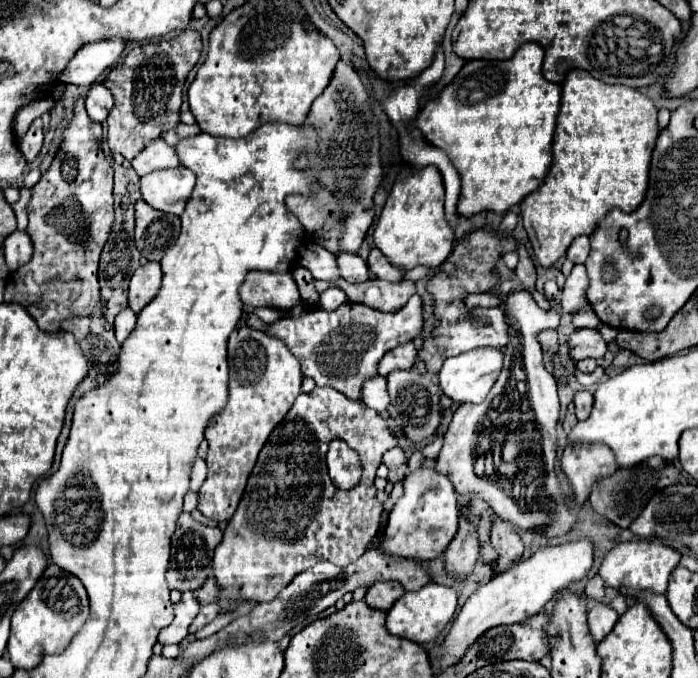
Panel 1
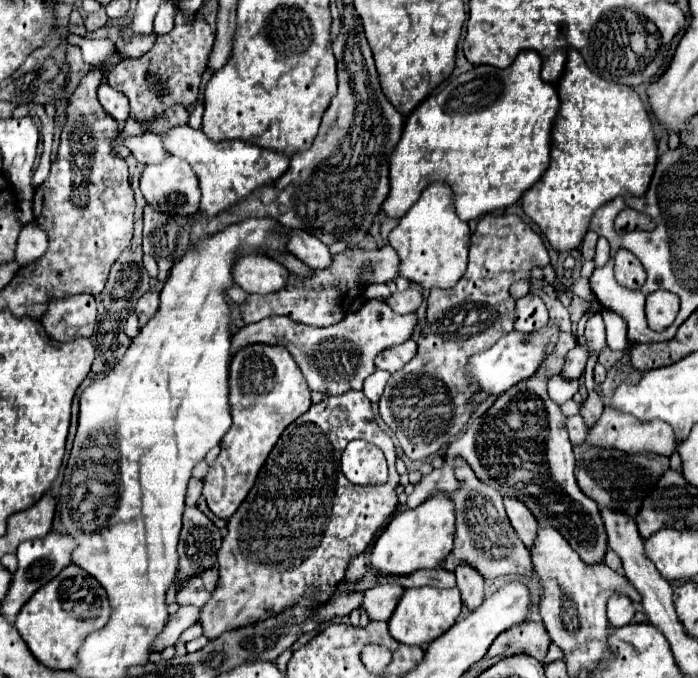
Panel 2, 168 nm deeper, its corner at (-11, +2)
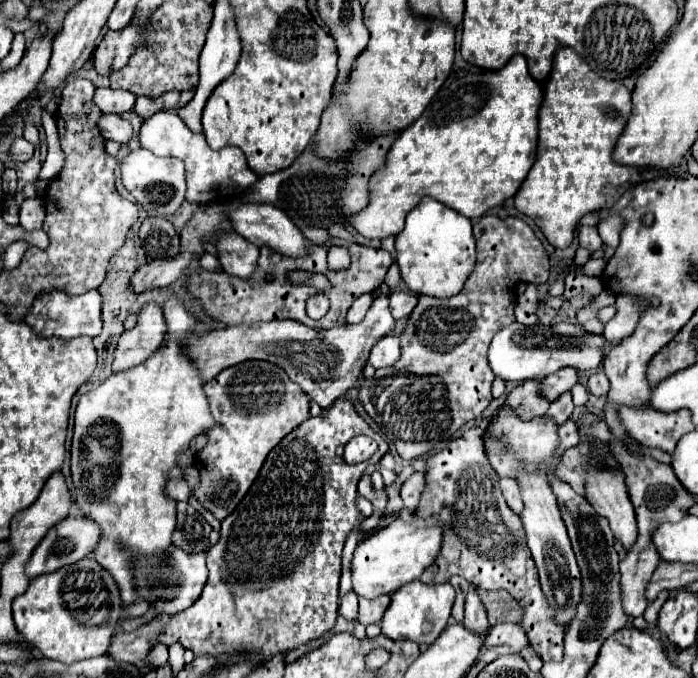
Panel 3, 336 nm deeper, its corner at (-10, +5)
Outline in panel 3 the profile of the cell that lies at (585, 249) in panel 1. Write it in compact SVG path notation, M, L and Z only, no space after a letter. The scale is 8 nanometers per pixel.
M583 225L583 227L579 229L579 245L585 247L585 249L589 249L589 251L601 249L603 243L601 243L601 237L599 237L599 233L597 233L597 227L587 227L587 225Z

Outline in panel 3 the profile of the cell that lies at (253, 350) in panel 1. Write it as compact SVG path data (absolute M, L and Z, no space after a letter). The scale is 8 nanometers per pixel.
M243 361L229 367L207 381L205 391L217 425L207 433L207 447L195 455L195 465L201 473L195 497L221 521L245 497L267 453L291 433L295 425L309 417L309 397L281 367L267 361Z

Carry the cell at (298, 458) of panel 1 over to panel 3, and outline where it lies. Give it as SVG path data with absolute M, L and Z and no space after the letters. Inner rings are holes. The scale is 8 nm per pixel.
M337 399L331 407L325 407L321 411L321 415L313 417L309 415L307 421L303 421L303 425L299 425L297 429L293 429L289 435L285 435L277 447L271 449L271 453L267 455L261 471L259 471L259 477L253 481L251 489L247 491L247 495L243 497L243 501L235 507L235 511L225 517L221 521L221 539L217 541L217 545L209 547L207 549L207 569L209 569L209 581L199 597L197 603L193 603L189 609L177 613L171 617L171 625L167 625L167 629L163 631L163 637L159 637L159 643L165 643L165 645L171 645L171 643L181 643L183 647L191 649L195 655L219 655L219 653L233 653L233 651L239 651L239 649L263 649L263 653L267 653L265 659L273 657L275 653L285 653L285 651L291 651L311 639L317 639L321 637L325 631L329 631L333 625L335 625L335 617L337 617L337 605L339 605L339 577L341 577L341 551L343 551L343 545L349 537L349 533L363 521L361 517L361 511L357 507L357 481L363 474L367 465L373 465L373 463L379 463L379 459L389 451L389 443L379 435L375 433L361 417L359 413L355 411L353 403L347 401L347 399ZM355 435L369 435L373 437L377 443L379 443L379 449L368 461L365 466L359 465L347 465L343 461L343 447L345 443L355 437Z

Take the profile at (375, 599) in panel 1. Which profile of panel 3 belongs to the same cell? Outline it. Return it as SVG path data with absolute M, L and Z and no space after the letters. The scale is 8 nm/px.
M379 595L375 599L359 597L359 617L357 617L357 621L363 623L363 625L369 625L369 623L379 625L387 607L389 607L389 603L391 603L391 595Z

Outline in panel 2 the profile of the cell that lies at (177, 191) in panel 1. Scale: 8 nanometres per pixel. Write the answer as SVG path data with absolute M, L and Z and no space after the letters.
M166 156L160 164L144 166L144 170L140 174L140 190L146 198L146 202L164 214L192 216L198 212L198 204L200 204L198 178L192 172L190 164L176 158L176 156Z

